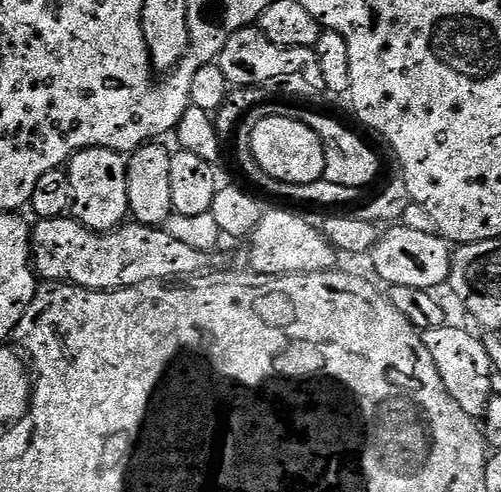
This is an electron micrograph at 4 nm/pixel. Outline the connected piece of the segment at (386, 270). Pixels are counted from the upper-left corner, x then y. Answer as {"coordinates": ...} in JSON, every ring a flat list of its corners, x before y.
{"coordinates":[[404,225,391,226,383,235,381,232,377,236,372,252,374,271,384,282,390,283,391,288,407,287,433,292,433,287,438,287,441,283,443,286,449,280,451,244,433,230,421,231,418,227,402,226]]}

